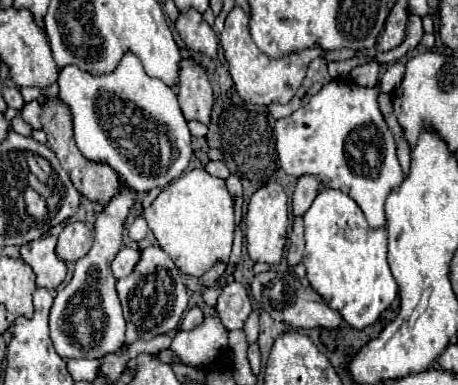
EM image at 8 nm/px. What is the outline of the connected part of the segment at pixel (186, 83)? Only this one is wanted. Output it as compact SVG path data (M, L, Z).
M182 58L178 78L178 102L184 118L198 120L208 126L214 106L214 92L204 68L192 58Z

